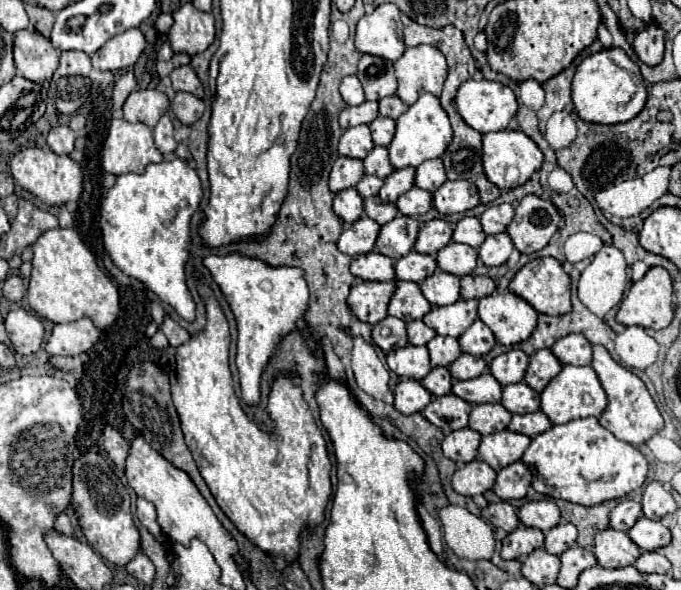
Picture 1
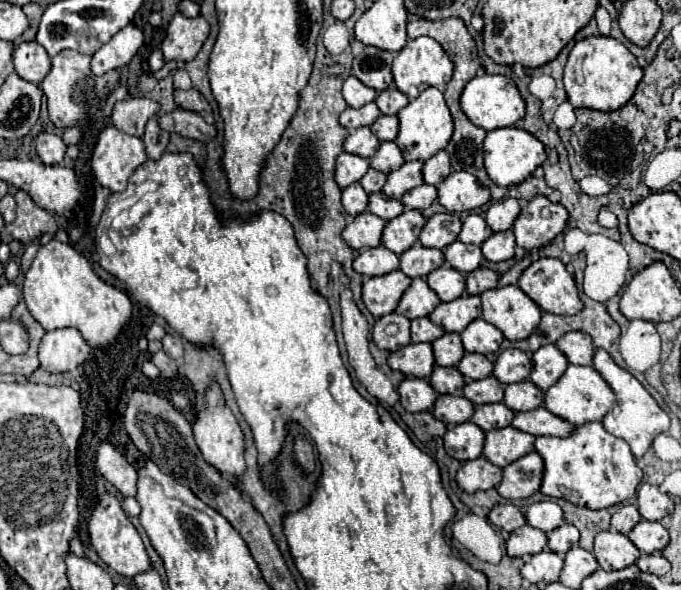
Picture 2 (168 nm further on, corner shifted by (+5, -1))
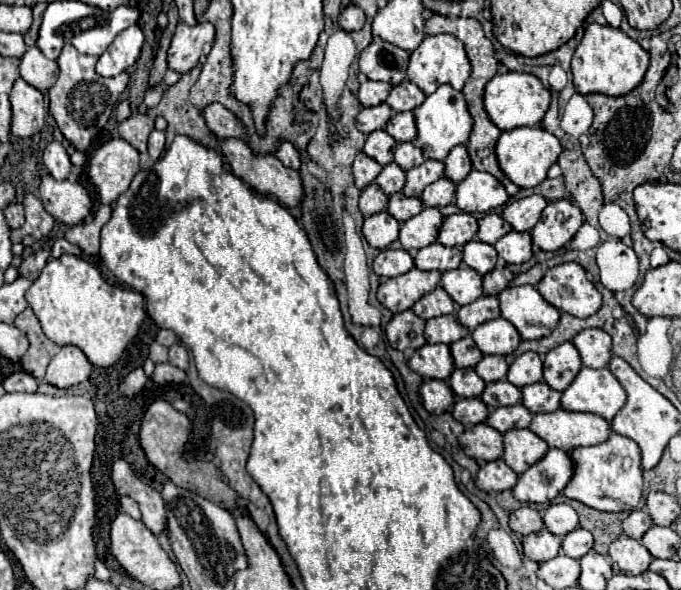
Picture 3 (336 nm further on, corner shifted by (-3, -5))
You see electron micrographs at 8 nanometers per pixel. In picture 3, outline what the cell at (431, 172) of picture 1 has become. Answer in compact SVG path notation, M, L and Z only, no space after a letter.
M464 144L450 150L444 164L446 164L446 178L450 178L452 182L462 182L472 170L472 160L470 160Z

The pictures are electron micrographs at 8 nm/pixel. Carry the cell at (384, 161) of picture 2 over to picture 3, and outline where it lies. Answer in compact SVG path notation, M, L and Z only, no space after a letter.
M402 142L402 144L398 144L398 148L394 152L394 162L402 170L410 170L414 166L420 166L424 162L424 156L422 156L422 150L418 146L414 146L412 142Z

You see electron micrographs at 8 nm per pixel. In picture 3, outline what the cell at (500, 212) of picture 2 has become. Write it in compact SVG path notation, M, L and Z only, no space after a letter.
M528 196L528 198L520 198L520 200L514 200L510 202L504 212L502 212L502 218L506 222L512 224L514 230L522 232L522 230L532 230L536 226L536 222L540 220L540 214L542 210L546 208L548 200L544 196Z

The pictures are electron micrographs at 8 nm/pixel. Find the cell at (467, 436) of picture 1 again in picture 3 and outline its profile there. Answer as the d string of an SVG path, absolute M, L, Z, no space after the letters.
M476 424L460 436L460 446L470 458L490 462L502 456L502 434L488 424Z

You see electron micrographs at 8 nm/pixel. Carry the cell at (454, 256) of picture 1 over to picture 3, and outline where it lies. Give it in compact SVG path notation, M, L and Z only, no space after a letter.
M470 240L464 246L464 264L474 268L482 276L494 270L496 260L498 260L498 252L492 244L486 244L480 240Z

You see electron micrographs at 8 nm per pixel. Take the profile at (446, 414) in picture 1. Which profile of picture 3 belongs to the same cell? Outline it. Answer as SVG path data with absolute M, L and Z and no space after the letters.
M462 398L456 400L452 408L452 416L466 426L480 424L488 418L488 406L480 398Z

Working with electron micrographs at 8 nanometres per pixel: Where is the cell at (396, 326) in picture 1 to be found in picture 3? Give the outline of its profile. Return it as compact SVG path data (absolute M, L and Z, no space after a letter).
M412 310L396 314L388 326L386 336L392 348L396 350L416 350L426 344L424 338L424 318L416 316Z

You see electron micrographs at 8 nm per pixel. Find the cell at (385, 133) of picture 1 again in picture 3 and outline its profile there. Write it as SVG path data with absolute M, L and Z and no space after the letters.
M398 112L394 114L388 124L386 124L386 132L396 138L398 142L412 142L416 138L416 122L414 122L414 114L412 112Z

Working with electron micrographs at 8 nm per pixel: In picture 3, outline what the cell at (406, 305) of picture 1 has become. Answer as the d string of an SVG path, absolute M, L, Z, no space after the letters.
M436 288L432 292L428 292L424 298L420 298L414 308L412 308L420 318L428 320L428 318L436 318L436 316L444 316L444 314L452 314L454 312L454 302L448 296L448 292L444 288Z

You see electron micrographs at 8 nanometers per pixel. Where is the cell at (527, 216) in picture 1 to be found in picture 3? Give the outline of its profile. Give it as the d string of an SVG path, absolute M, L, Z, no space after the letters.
M570 200L550 202L532 230L532 242L542 250L560 250L584 224L580 208Z

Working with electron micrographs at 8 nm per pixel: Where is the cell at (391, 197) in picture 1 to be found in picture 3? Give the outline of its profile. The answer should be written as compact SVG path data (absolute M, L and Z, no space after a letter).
M426 160L424 164L406 172L406 186L402 192L408 196L420 196L428 184L436 182L442 176L444 176L444 162Z

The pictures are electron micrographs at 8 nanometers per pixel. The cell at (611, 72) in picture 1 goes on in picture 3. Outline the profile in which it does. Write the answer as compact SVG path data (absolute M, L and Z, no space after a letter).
M590 24L584 30L584 38L572 58L574 86L584 96L590 92L602 92L612 96L628 94L628 90L632 90L632 86L638 86L640 78L644 78L648 64L648 52L620 28L612 28L608 24Z

